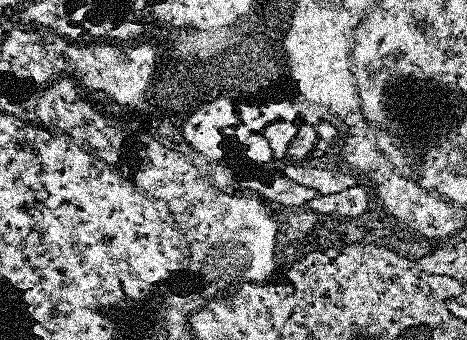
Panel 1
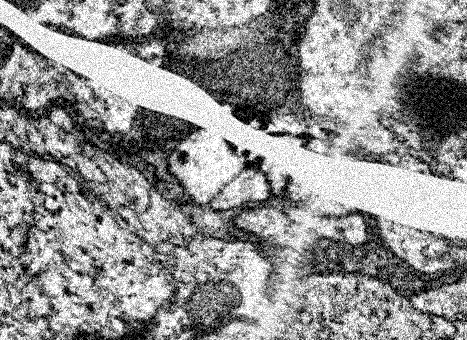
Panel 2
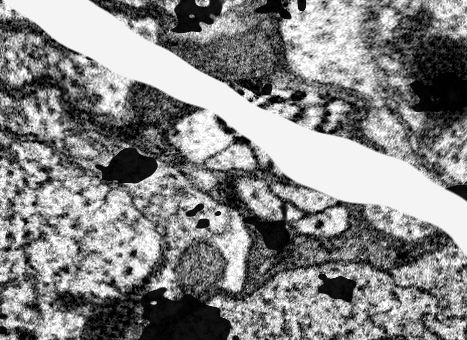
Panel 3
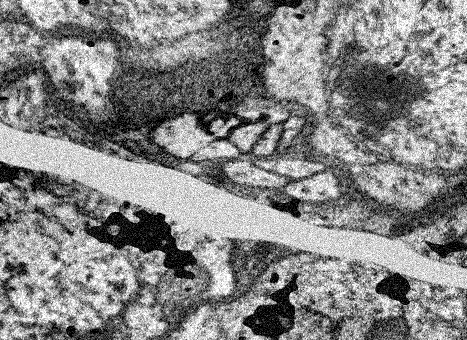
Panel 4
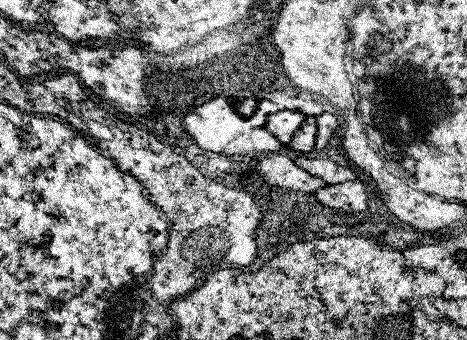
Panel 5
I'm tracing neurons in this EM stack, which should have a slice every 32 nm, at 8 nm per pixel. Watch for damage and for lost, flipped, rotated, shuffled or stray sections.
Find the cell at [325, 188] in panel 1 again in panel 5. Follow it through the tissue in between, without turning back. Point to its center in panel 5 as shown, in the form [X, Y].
[331, 172]

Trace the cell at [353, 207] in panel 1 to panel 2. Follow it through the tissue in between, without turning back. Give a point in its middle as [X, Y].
[353, 230]

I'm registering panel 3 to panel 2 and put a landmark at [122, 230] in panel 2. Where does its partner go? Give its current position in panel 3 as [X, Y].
[113, 191]

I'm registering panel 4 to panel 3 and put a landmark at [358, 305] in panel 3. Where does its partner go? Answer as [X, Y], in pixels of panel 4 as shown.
[357, 291]

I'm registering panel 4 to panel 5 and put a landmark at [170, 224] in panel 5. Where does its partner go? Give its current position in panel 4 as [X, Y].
[138, 268]

